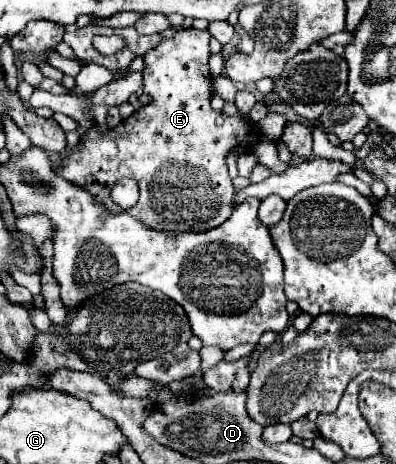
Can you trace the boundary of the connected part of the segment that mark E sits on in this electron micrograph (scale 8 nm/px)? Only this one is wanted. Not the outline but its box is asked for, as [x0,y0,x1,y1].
[56,29,258,231]

